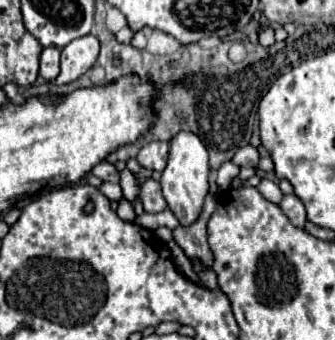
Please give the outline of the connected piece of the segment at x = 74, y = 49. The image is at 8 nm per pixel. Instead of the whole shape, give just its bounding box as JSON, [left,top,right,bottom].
[55,34,99,84]

